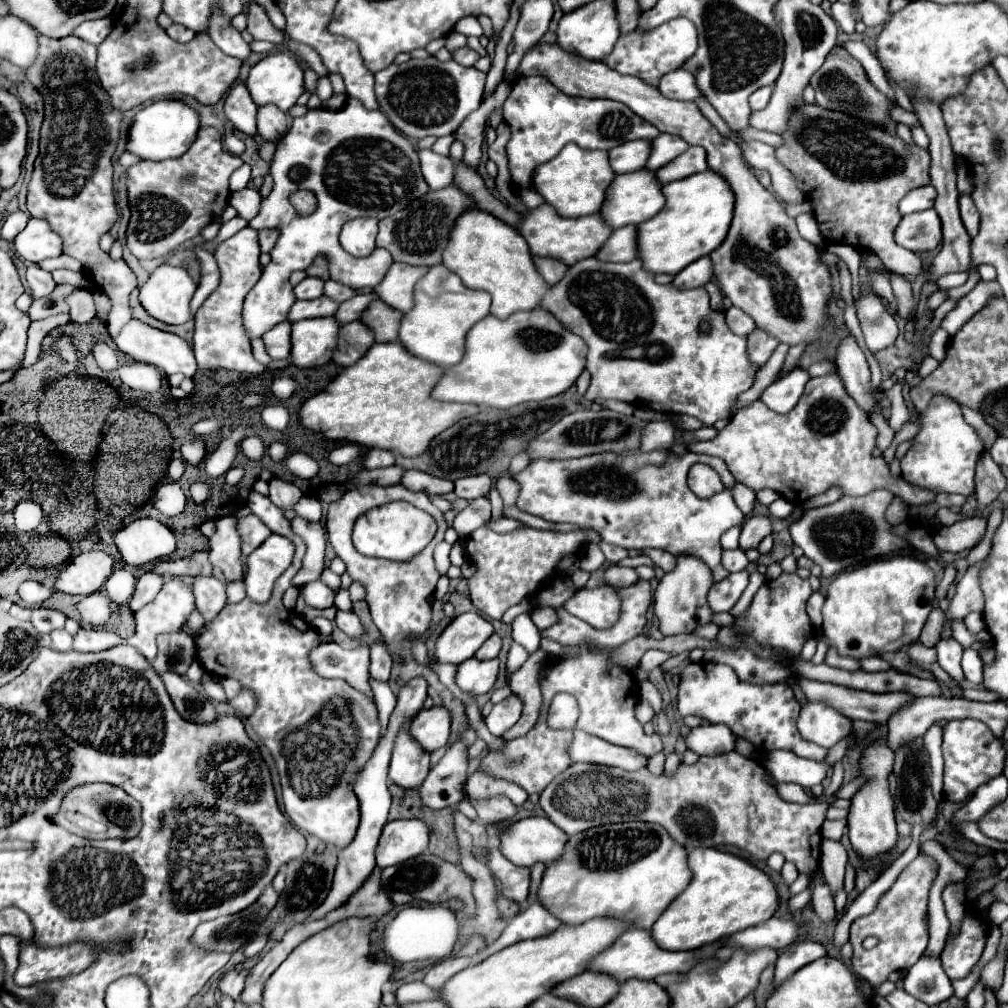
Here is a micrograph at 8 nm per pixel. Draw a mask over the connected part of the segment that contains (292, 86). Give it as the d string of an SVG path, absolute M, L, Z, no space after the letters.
M286 51L270 53L250 69L246 87L258 107L276 105L286 113L304 93L302 67Z

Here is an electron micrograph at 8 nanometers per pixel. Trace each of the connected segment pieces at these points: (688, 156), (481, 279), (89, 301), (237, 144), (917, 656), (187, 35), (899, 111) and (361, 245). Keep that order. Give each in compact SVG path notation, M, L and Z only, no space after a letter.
M688 147L684 155L678 155L670 163L666 163L664 167L656 169L656 179L658 179L660 185L666 185L670 181L690 177L690 175L700 173L704 169L708 169L704 149L700 149L700 147Z
M472 209L460 217L456 229L452 231L452 241L448 241L448 247L444 249L442 263L460 275L466 287L488 291L492 295L490 315L500 319L516 311L536 309L542 297L550 291L548 283L540 277L534 265L524 237L488 211Z
M78 291L72 297L68 297L68 305L70 305L70 319L72 323L90 323L96 315L96 307L94 307L94 299L90 293L86 291Z
M226 121L224 125L224 143L226 143L226 149L232 153L232 155L240 155L244 151L244 141L240 137L234 137L234 127L230 121Z
M922 643L912 645L912 647L908 649L908 655L910 655L912 661L916 661L916 663L920 663L920 665L932 665L932 663L936 663L936 651L924 647Z
M170 25L168 29L166 29L166 33L174 39L174 41L178 41L178 43L190 43L194 37L196 37L196 33L192 33L190 29L186 29L184 25Z
M895 106L890 110L890 116L897 122L903 123L912 128L919 124L916 114L909 112L900 106Z
M356 217L344 223L340 231L340 245L354 257L366 257L374 251L374 241L378 235L378 219Z

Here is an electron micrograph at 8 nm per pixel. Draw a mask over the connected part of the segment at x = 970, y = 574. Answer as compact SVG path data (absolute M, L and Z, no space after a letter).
M982 561L966 571L966 575L956 583L956 593L950 599L948 609L944 611L944 627L940 631L940 639L952 637L952 621L964 619L968 613L980 613L984 609L984 597L978 587L978 573L982 569Z

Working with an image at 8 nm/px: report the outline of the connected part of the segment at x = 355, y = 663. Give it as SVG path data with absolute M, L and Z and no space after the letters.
M324 643L310 653L310 661L316 673L320 673L322 677L344 679L362 695L366 695L368 699L374 699L374 693L370 687L370 671L368 671L370 667L368 647L358 647L348 651L336 643Z

